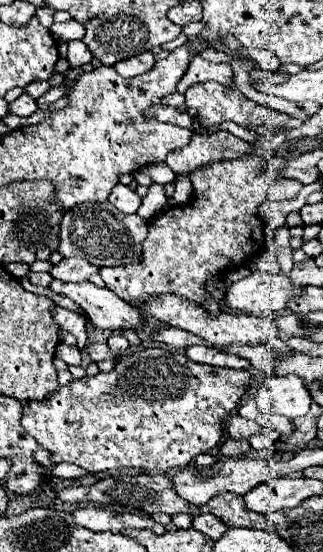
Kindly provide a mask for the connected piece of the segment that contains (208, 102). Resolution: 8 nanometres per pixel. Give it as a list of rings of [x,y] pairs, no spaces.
[[[207,81],[207,83],[201,83],[197,87],[191,87],[185,91],[185,105],[179,107],[181,111],[189,111],[189,109],[195,109],[197,111],[197,117],[201,121],[201,125],[209,127],[209,125],[217,125],[217,123],[223,123],[223,121],[235,121],[237,125],[275,125],[275,127],[281,127],[289,121],[289,115],[287,113],[279,113],[279,111],[271,111],[267,107],[261,107],[253,101],[249,101],[245,95],[241,95],[241,91],[231,85],[231,87],[223,87],[215,81]]]

